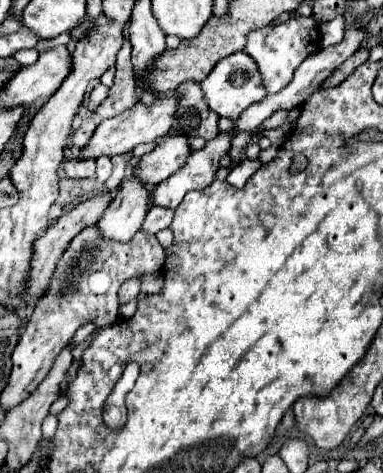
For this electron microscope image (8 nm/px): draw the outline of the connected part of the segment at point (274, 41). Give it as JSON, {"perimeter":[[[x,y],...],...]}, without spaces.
{"perimeter":[[[291,16],[287,22],[259,28],[257,32],[251,32],[243,48],[243,52],[257,62],[257,70],[261,72],[265,90],[269,94],[275,94],[289,84],[295,68],[309,56],[309,50],[311,54],[319,50],[319,24],[313,20],[313,16]]]}

